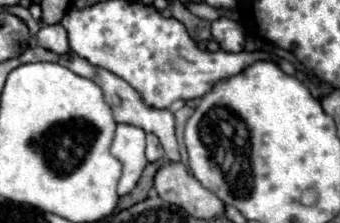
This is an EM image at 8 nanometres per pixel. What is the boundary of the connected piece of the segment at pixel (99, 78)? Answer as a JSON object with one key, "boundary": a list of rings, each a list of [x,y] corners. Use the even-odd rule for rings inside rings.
{"boundary":[[[75,52],[63,54],[63,56],[61,56],[61,60],[59,60],[59,64],[61,64],[61,66],[65,66],[65,68],[69,68],[69,70],[73,70],[75,74],[79,74],[79,76],[83,76],[83,78],[93,80],[93,82],[95,82],[95,84],[103,90],[105,100],[107,100],[107,104],[109,104],[109,106],[111,106],[111,110],[113,110],[115,122],[123,122],[123,124],[131,124],[131,126],[139,126],[139,128],[143,128],[145,132],[155,134],[155,136],[159,138],[159,142],[161,142],[163,150],[165,150],[165,156],[167,156],[169,160],[177,160],[177,162],[181,160],[181,158],[179,158],[177,138],[175,138],[175,120],[173,120],[173,112],[171,112],[171,110],[161,110],[161,108],[147,106],[147,104],[143,102],[141,94],[139,94],[135,88],[131,88],[125,80],[121,80],[119,76],[111,74],[111,72],[109,72],[109,70],[105,70],[105,68],[99,68],[99,66],[89,64],[85,58],[77,56]]]}

